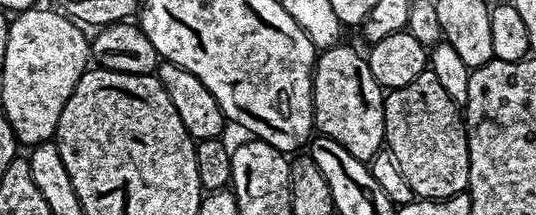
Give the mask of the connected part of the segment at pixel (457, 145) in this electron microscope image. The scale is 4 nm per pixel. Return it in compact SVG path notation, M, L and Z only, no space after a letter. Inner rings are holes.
M430 68L423 70L417 80L386 91L383 115L386 149L395 158L397 168L401 168L401 176L409 180L416 199L448 198L466 191L469 184L467 123L461 107L445 92Z

